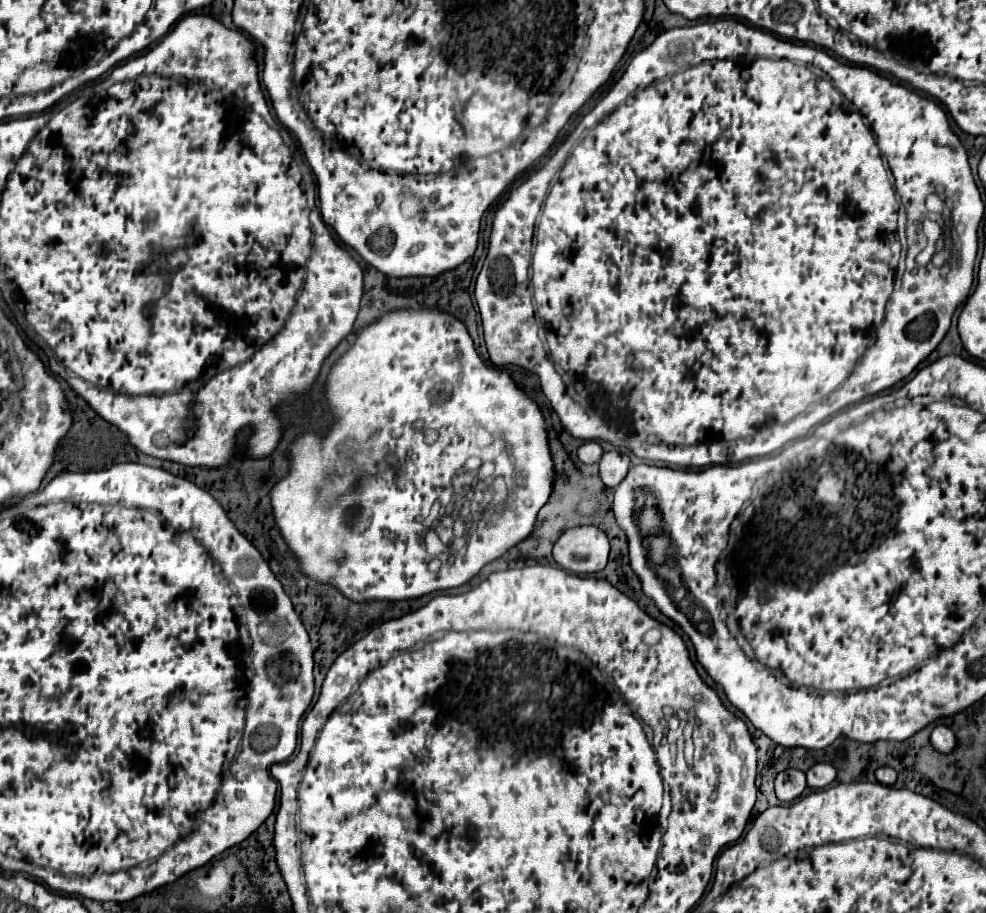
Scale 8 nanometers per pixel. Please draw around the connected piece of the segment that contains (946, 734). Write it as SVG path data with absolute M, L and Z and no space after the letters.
M937 725L937 727L933 729L933 733L931 733L931 743L933 743L933 747L935 747L939 753L945 753L945 755L953 753L953 749L957 747L957 739L955 739L953 731L947 729L945 725Z

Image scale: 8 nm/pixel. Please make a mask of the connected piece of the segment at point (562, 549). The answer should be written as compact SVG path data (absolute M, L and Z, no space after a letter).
M595 525L567 529L553 547L553 559L567 571L591 575L603 571L609 557L609 539Z

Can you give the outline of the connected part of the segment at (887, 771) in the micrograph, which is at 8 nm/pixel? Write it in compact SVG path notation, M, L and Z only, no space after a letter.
M879 767L875 771L875 777L881 785L893 785L897 781L897 773L891 769L891 767Z

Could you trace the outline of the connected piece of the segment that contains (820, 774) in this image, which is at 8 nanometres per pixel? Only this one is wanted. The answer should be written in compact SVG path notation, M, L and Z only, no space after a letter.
M817 763L807 771L807 785L811 789L823 789L837 777L837 769L831 763Z

